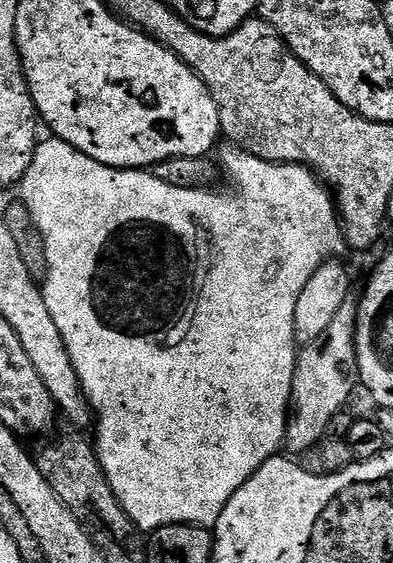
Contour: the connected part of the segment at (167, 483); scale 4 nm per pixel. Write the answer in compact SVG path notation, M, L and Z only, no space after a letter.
M49 136L49 139L47 139L47 140L46 140L46 142L45 142L45 139L44 139L44 140L41 140L41 141L38 141L38 144L37 144L37 150L36 150L36 152L35 152L35 153L33 153L33 159L32 159L32 160L31 160L31 168L27 168L27 172L26 172L26 173L25 173L25 175L24 175L24 176L23 176L23 180L22 180L22 181L21 181L21 184L20 184L20 187L19 187L19 193L21 193L21 194L19 194L19 198L20 198L20 201L22 201L22 202L24 202L24 203L25 203L25 207L26 207L26 208L27 208L27 209L28 209L28 210L29 210L29 211L30 211L30 212L31 212L31 216L35 216L35 224L36 224L36 225L37 225L37 227L38 227L38 228L39 228L39 232L40 232L40 233L41 233L41 235L42 235L42 236L43 236L43 244L44 244L44 245L45 245L45 247L46 247L46 248L47 248L47 268L48 268L48 269L49 269L49 271L47 271L47 273L46 273L46 274L45 274L45 276L44 276L44 279L43 279L43 293L44 293L44 296L45 296L45 299L46 299L46 300L47 300L47 312L51 312L51 320L55 320L55 325L56 325L56 326L58 326L58 327L59 327L59 336L63 336L63 344L67 344L67 352L68 352L68 353L69 353L69 355L70 355L70 356L71 356L71 364L75 364L75 372L76 372L76 373L77 373L77 375L78 375L78 376L79 376L79 384L80 384L80 385L81 385L81 387L82 387L82 388L83 388L83 392L84 392L84 393L85 393L85 398L86 398L86 399L87 399L87 400L88 400L88 402L89 402L89 407L91 407L91 409L93 409L93 416L94 416L94 419L95 419L95 431L96 431L96 430L97 430L97 438L96 438L96 437L95 437L95 449L96 449L96 452L97 452L97 458L98 458L98 459L99 459L99 460L100 460L100 461L101 461L101 467L102 467L102 468L103 468L103 472L104 472L104 473L105 473L105 475L106 475L106 476L107 476L107 484L111 484L111 492L115 492L115 496L116 496L116 497L117 497L117 499L118 499L118 500L119 500L119 504L123 504L123 512L127 512L127 516L131 516L131 520L132 520L132 521L133 521L133 523L134 523L134 524L135 524L135 525L137 525L137 528L138 528L138 530L140 530L140 531L142 531L142 532L152 532L152 531L155 531L155 530L158 530L158 529L159 529L159 528L163 528L163 527L164 527L164 526L174 526L174 525L175 525L175 524L183 524L183 525L184 525L184 526L203 526L203 527L206 527L206 528L213 528L213 527L216 527L216 524L217 524L217 521L218 521L218 520L219 520L219 516L223 516L223 508L227 508L227 504L228 504L228 503L229 503L229 501L230 501L230 500L231 500L231 496L235 496L235 492L239 492L239 488L243 488L243 484L247 484L247 480L251 480L251 476L252 476L252 475L253 475L253 473L254 473L254 472L255 472L255 471L256 471L256 470L257 470L257 469L259 469L259 468L260 468L260 466L261 466L261 465L263 465L263 463L264 463L264 462L266 462L266 460L268 460L268 459L269 459L269 458L271 458L271 457L274 457L274 455L276 455L276 454L277 454L277 453L278 453L278 451L280 451L280 450L277 450L277 449L279 449L279 448L280 448L280 449L282 449L282 446L283 446L283 443L284 443L284 440L285 440L285 427L286 427L286 425L287 425L287 423L288 423L288 420L289 420L289 415L290 415L290 413L291 413L291 403L292 403L292 400L293 400L293 381L294 381L294 380L295 380L295 368L296 368L296 367L297 367L297 355L298 355L298 353L299 353L299 347L298 347L298 344L297 344L297 342L296 342L296 338L295 338L295 308L296 308L296 305L297 305L297 304L299 304L299 296L301 296L301 295L302 295L302 291L303 291L303 288L305 288L305 287L306 287L306 285L307 285L307 280L309 280L309 279L311 279L311 276L314 276L314 275L315 275L315 272L316 272L316 270L317 270L317 269L318 269L318 268L319 268L319 267L320 267L320 266L321 266L321 264L322 264L322 263L325 263L325 262L327 262L327 261L330 261L330 260L333 260L333 259L336 259L336 258L337 258L337 257L338 257L338 256L341 256L341 255L337 255L337 254L341 254L341 253L343 253L343 252L344 252L344 250L347 250L347 235L346 235L346 233L345 233L345 231L344 231L344 229L343 229L343 219L342 219L342 217L341 217L341 215L340 215L340 213L339 213L339 207L338 207L338 205L337 205L337 203L336 203L336 201L335 201L335 198L334 198L334 195L333 195L333 194L332 194L332 193L331 193L331 191L330 191L330 189L329 189L329 187L328 187L328 186L326 186L326 185L325 185L325 183L324 183L324 182L322 182L322 181L321 181L321 179L320 179L320 178L318 178L318 177L317 177L317 175L316 175L316 174L314 174L314 173L313 173L313 171L312 171L312 170L310 170L310 169L309 169L309 167L307 167L307 166L292 166L292 165L291 165L291 164L287 164L287 163L286 163L286 162L281 162L281 163L277 163L277 162L268 162L268 161L267 161L267 160L263 160L263 159L262 159L262 158L260 158L260 157L259 157L259 156L251 156L251 155L250 155L250 154L248 154L248 152L246 152L246 150L238 150L238 149L236 149L236 148L229 148L229 151L227 151L227 152L226 152L226 154L225 154L225 170L224 170L224 166L223 166L223 174L224 174L224 177L225 177L225 174L226 174L226 176L227 176L227 177L229 177L229 182L230 182L230 184L231 184L231 185L233 185L233 186L234 186L234 190L233 190L233 191L231 191L231 192L230 192L230 194L216 194L216 192L215 192L215 191L213 191L213 188L198 188L198 187L195 187L195 186L176 186L176 185L175 185L175 184L163 184L163 180L159 180L159 179L158 179L158 178L157 178L157 175L156 175L156 173L153 173L153 172L146 172L146 171L145 171L145 170L120 170L120 169L119 169L119 168L115 168L115 167L114 167L114 166L108 166L108 165L107 165L107 164L99 164L99 160L91 160L91 156L87 156L87 155L86 155L86 154L84 154L84 153L83 153L83 152L79 152L79 151L78 151L78 150L76 150L76 148L74 148L74 147L73 147L73 146L72 146L72 145L71 145L71 144L67 144L67 143L66 143L66 142L65 142L65 141L63 141L63 140L62 140L62 139L61 139L61 138L58 138L58 137L56 137L56 136Z

